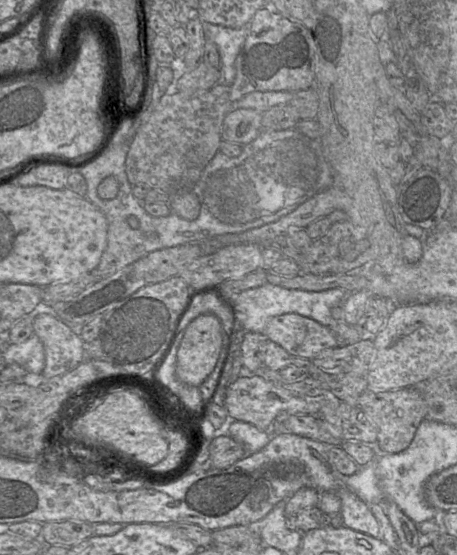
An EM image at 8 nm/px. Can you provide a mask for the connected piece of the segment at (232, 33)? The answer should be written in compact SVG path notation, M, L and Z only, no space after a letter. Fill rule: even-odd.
M204 22L204 31L206 38L216 44L220 54L220 82L231 86L236 78L236 58L250 34L250 23L241 28L229 28Z

